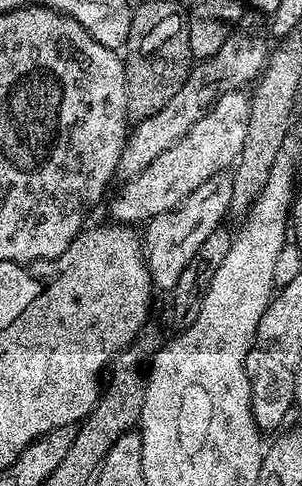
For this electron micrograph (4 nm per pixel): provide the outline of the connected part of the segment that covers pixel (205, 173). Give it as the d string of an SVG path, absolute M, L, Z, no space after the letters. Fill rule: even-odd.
M245 91L226 92L220 96L200 122L176 142L176 146L168 146L152 166L125 181L126 185L115 194L110 204L111 214L118 219L115 221L122 226L141 225L156 218L156 214L177 208L192 190L196 190L196 186L204 186L204 182L213 176L225 173L242 153L244 134L248 134L249 113L250 97Z

